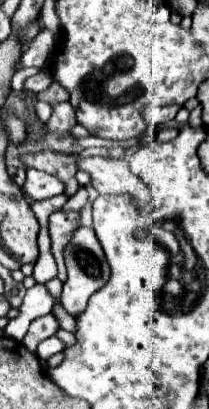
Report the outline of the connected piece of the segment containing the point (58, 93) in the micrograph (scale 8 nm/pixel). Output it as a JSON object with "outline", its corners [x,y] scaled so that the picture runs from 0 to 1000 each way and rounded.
{"outline":[[[249,198],[239,218],[220,227],[191,227],[182,242],[220,247],[220,252],[297,252],[297,247],[325,247],[325,227],[306,222],[306,213],[287,213],[268,198]]]}

